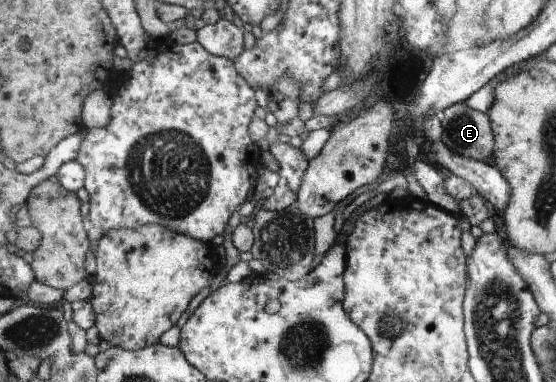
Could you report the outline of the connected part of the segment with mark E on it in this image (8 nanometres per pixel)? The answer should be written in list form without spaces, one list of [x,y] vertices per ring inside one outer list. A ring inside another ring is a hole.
[[[466,101],[443,110],[442,142],[456,154],[475,161],[492,155],[494,142],[485,112],[475,111]]]

